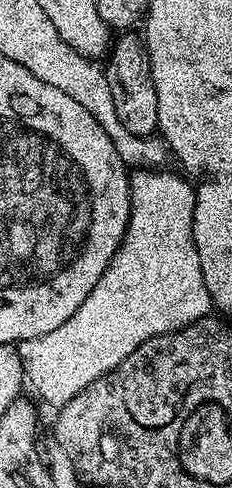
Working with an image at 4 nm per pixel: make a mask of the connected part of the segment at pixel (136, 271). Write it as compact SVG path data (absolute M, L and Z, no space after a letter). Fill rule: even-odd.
M157 168L134 169L130 173L129 209L132 217L129 219L129 227L125 229L125 235L111 264L107 264L107 272L103 272L99 284L95 284L75 316L59 324L55 332L16 343L25 382L33 385L34 392L52 408L66 406L71 399L79 396L79 392L83 392L83 388L123 364L123 360L127 360L127 356L131 356L131 352L135 352L139 344L160 334L182 330L184 326L206 317L214 309L213 297L207 292L207 284L203 284L203 268L199 264L199 252L193 239L193 217L197 199L194 183L180 173L171 175L169 218L149 218L161 210L161 173Z

